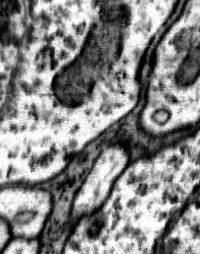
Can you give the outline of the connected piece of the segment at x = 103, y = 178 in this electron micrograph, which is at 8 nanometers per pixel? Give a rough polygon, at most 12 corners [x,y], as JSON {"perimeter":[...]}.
{"perimeter":[[112,144],[76,192],[68,228],[94,214],[128,166],[128,148]]}

